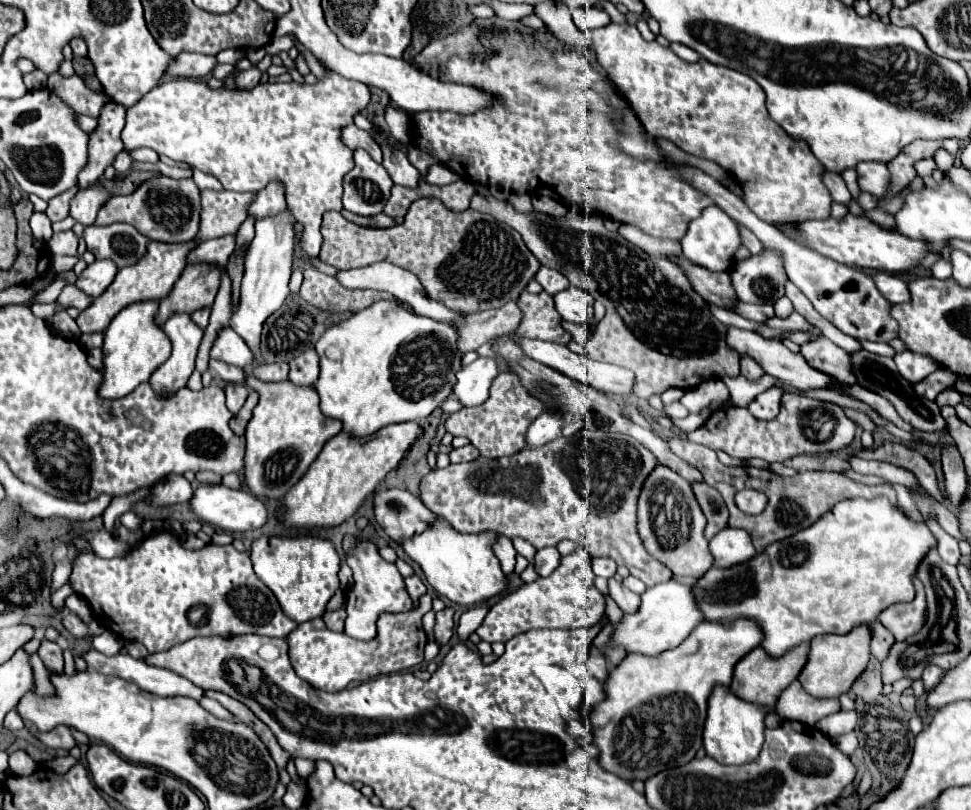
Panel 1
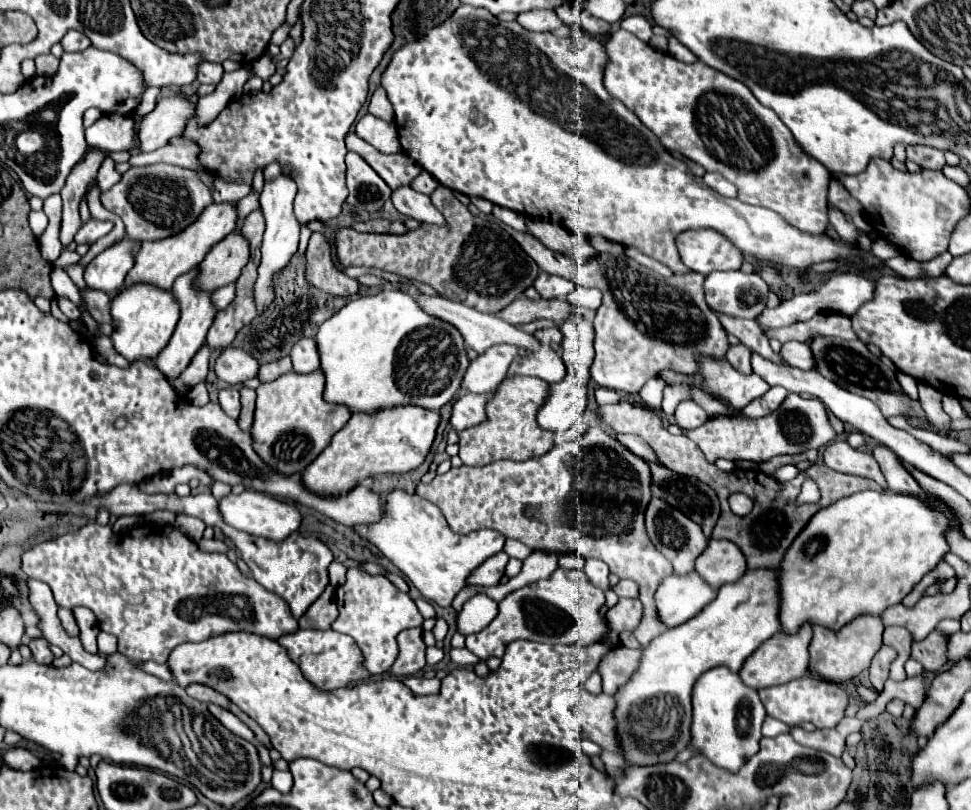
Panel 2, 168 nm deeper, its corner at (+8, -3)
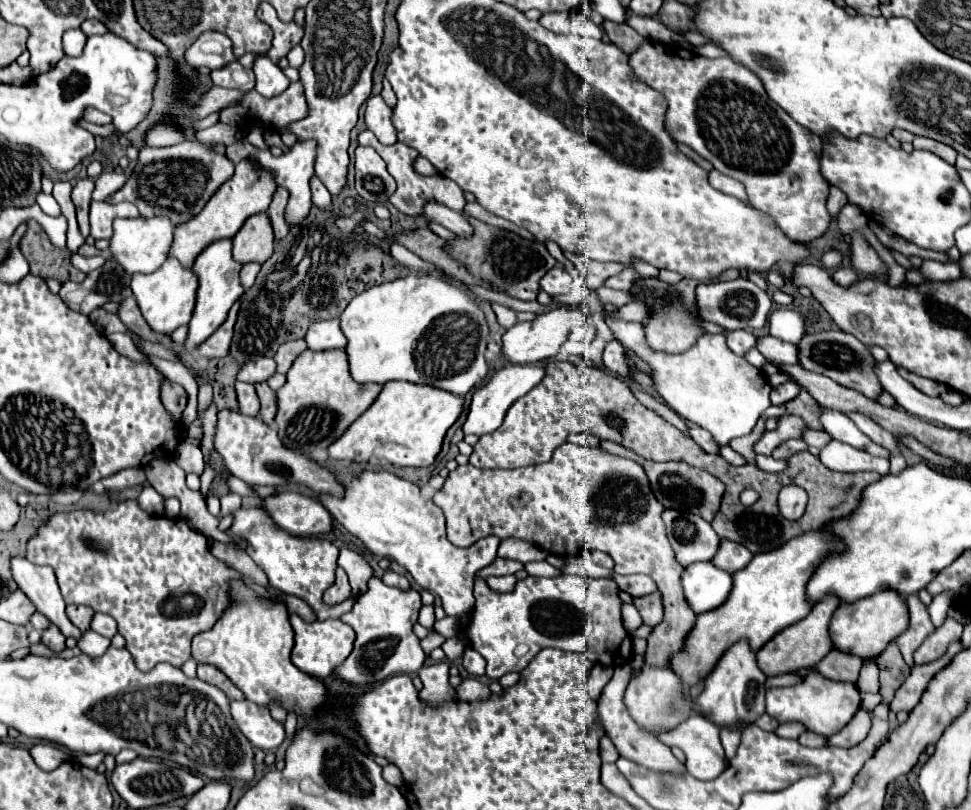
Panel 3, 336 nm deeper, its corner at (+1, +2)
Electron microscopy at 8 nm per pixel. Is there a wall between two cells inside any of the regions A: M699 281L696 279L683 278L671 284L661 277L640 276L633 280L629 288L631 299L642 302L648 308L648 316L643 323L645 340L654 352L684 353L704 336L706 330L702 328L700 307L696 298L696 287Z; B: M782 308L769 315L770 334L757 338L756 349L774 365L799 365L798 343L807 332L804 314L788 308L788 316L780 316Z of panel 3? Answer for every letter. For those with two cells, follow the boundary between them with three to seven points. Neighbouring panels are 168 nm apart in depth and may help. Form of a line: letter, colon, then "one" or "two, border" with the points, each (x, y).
A: one
B: two, border (769, 335), (783, 340), (797, 344)

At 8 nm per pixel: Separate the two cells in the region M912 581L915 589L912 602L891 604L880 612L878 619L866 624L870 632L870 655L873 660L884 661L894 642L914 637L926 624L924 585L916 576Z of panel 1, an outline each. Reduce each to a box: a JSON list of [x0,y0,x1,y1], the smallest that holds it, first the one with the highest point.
[[878,579,926,641],[866,619,896,661]]

